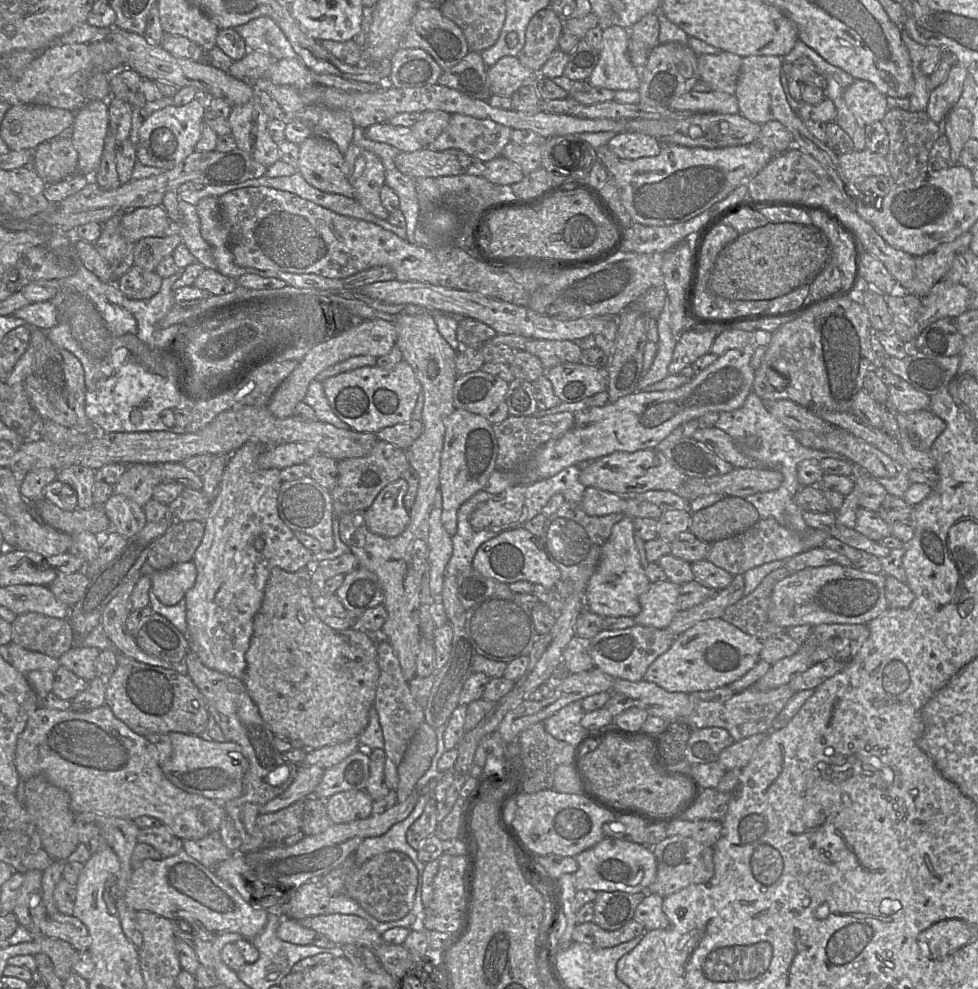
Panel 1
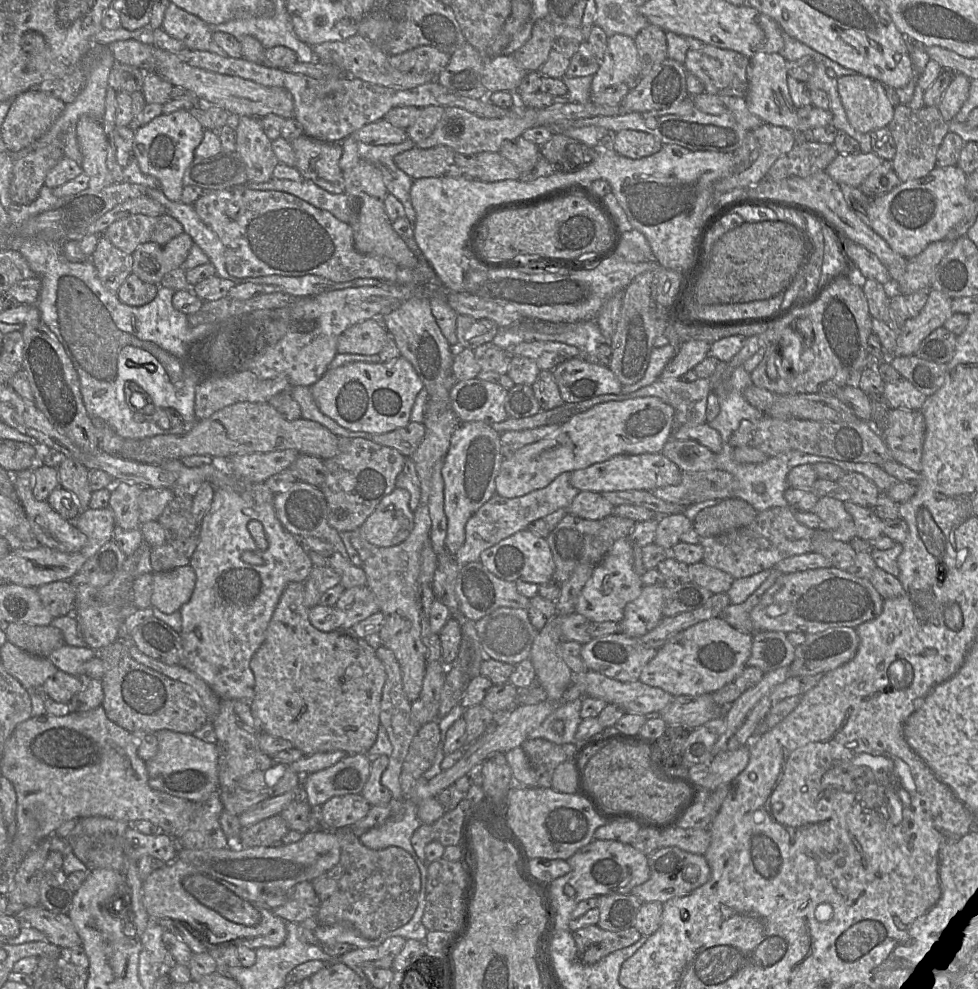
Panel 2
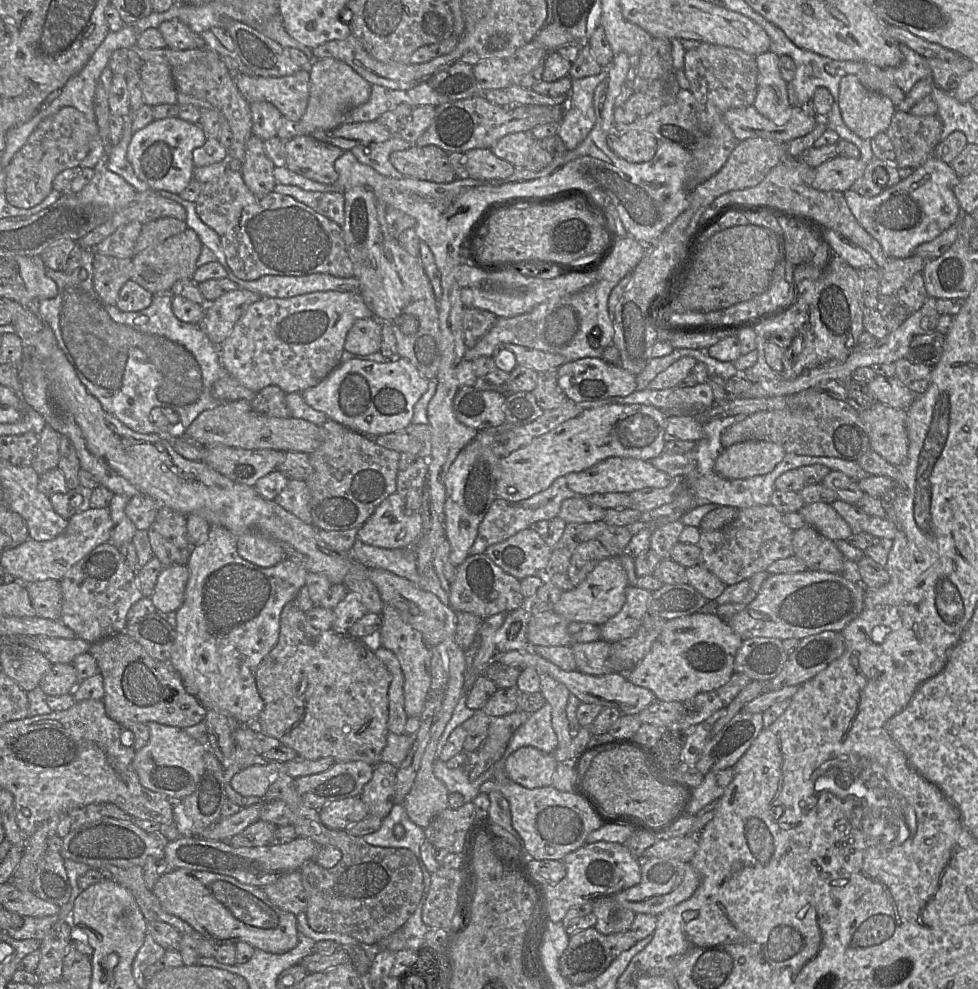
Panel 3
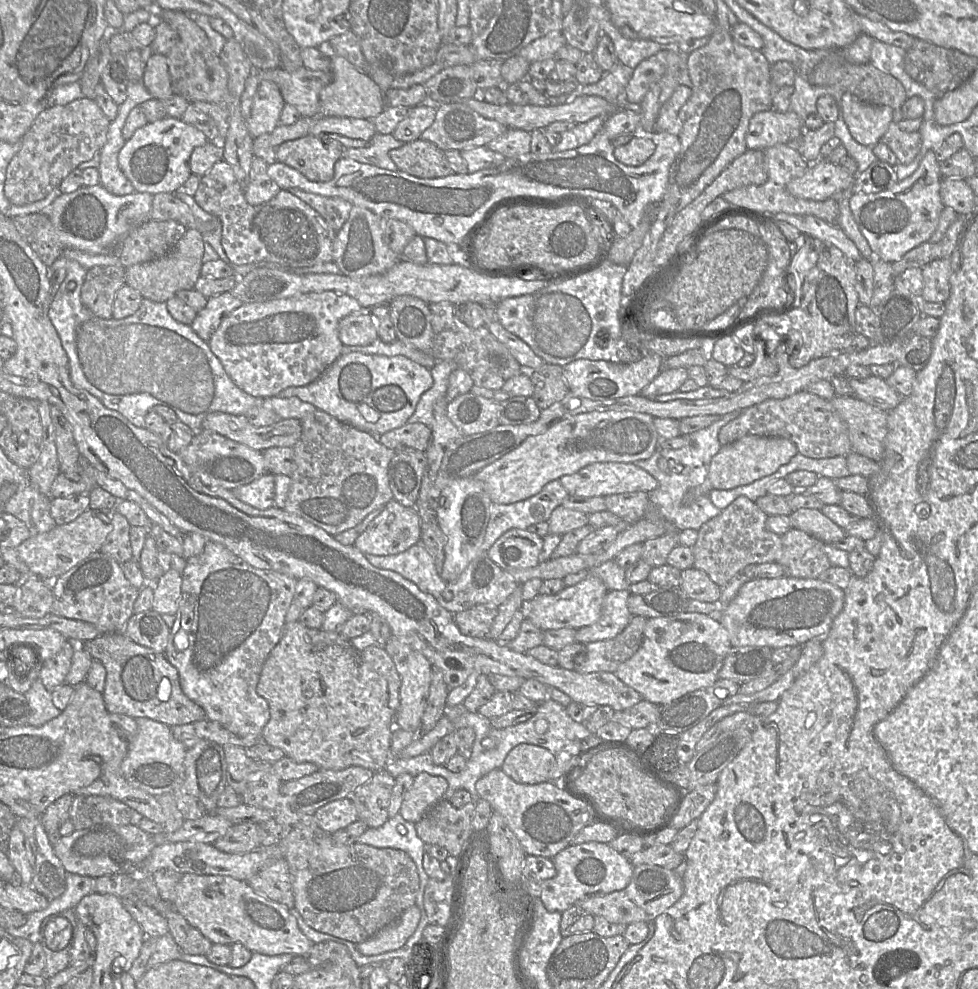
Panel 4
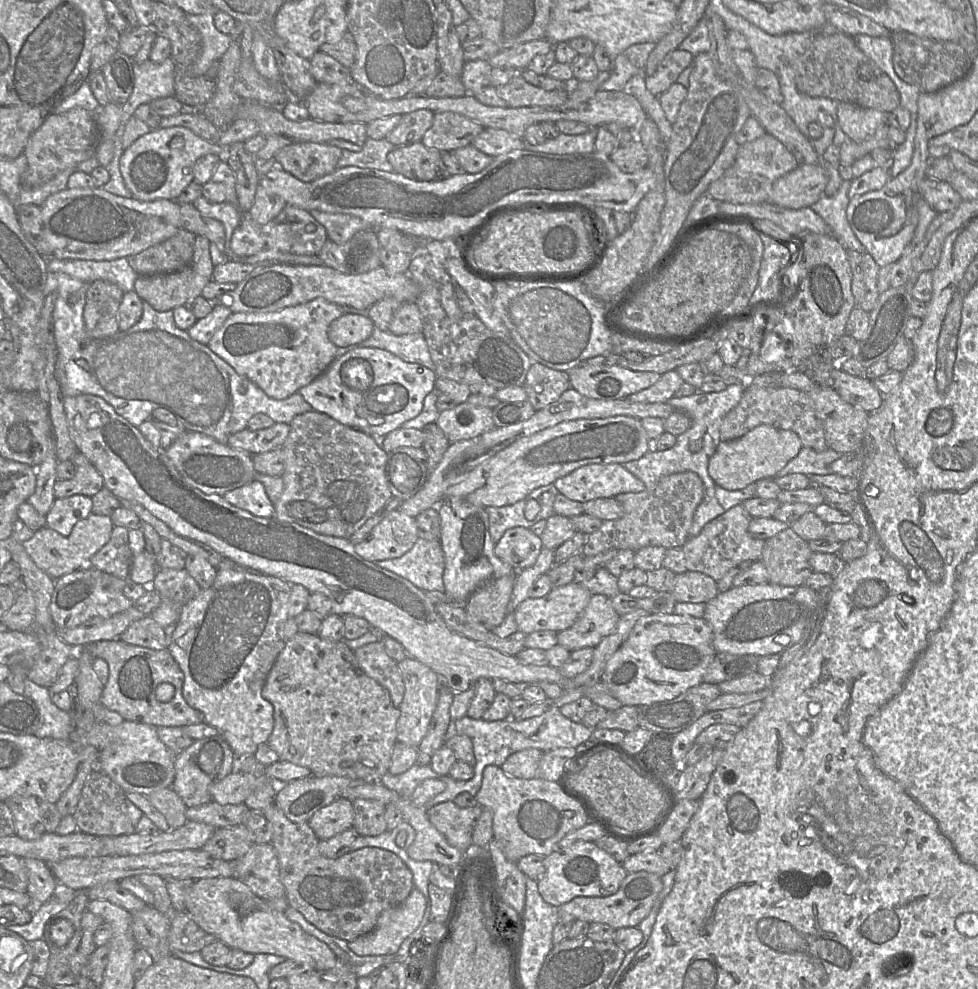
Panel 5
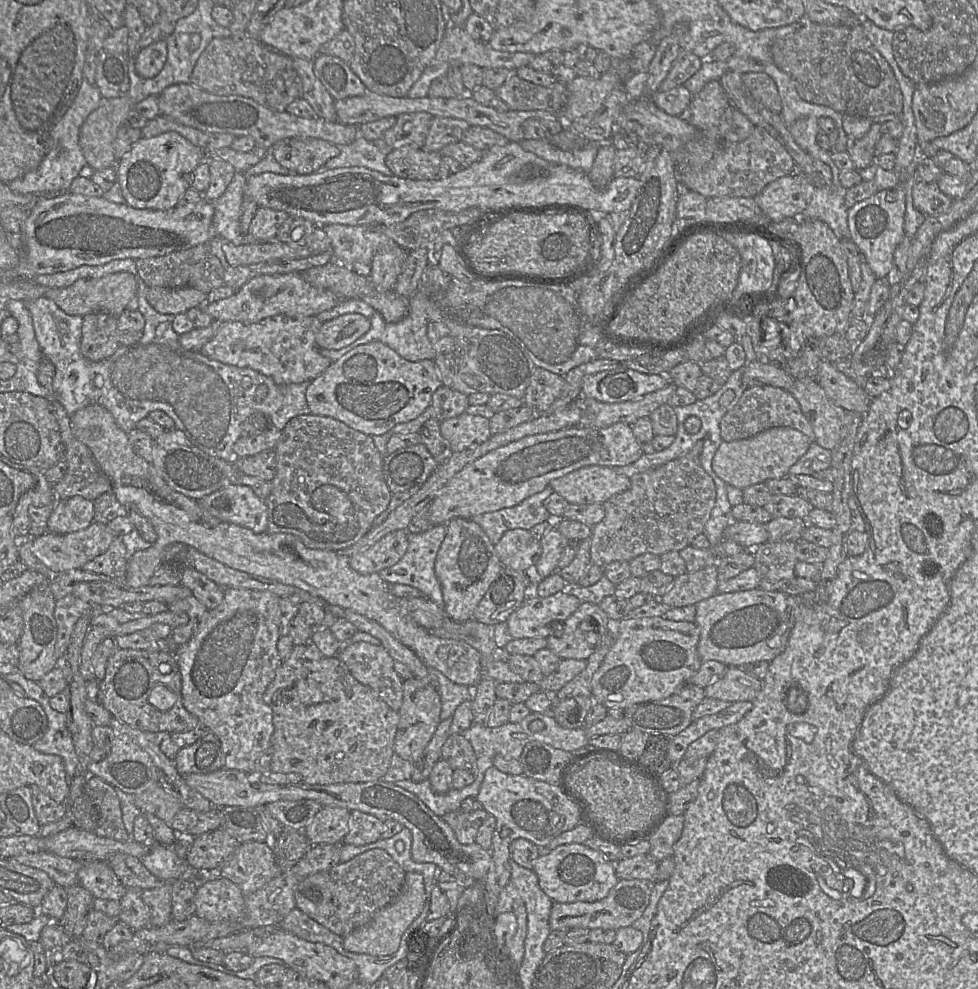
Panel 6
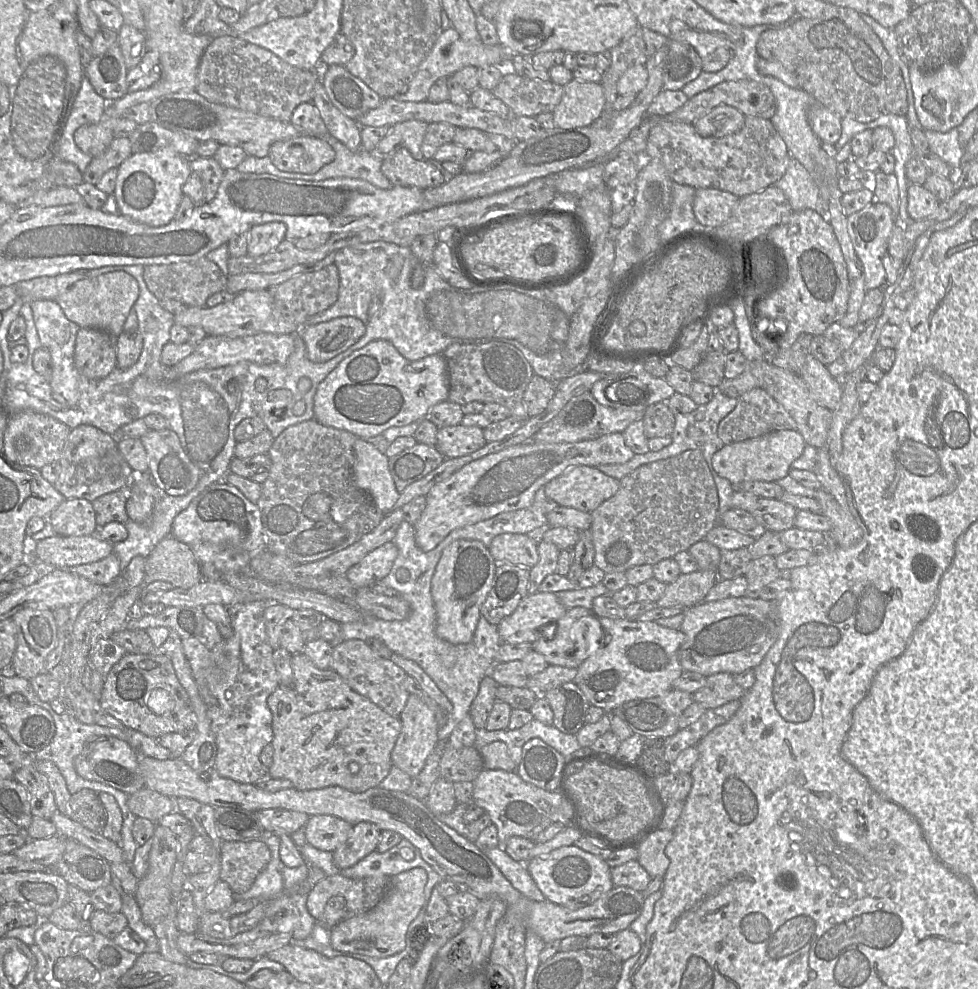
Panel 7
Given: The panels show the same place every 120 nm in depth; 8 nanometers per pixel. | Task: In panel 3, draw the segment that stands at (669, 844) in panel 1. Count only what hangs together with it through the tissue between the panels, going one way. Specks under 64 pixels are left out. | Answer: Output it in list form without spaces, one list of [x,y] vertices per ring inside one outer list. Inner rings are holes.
[[[643,858],[639,884],[612,895],[614,900],[637,913],[660,915],[667,909],[689,899],[698,889],[701,879],[689,862],[671,858]]]

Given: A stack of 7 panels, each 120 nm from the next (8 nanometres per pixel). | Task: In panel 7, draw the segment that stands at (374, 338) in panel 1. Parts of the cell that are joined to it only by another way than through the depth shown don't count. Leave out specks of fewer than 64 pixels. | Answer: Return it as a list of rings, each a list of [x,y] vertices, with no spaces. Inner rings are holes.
[[[340,317],[301,329],[307,358],[314,363],[331,360],[354,345],[366,332],[366,324],[355,317]]]

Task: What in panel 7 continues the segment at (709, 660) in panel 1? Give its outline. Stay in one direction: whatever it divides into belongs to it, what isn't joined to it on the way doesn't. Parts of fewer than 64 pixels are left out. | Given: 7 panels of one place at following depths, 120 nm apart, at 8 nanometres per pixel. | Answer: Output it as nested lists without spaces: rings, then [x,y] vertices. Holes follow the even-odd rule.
[[[598,617],[597,622],[599,640],[596,640],[596,651],[580,664],[574,678],[590,705],[602,708],[605,713],[611,713],[614,708],[630,700],[657,697],[672,689],[674,680],[684,671],[678,657],[679,648],[684,640],[684,634],[680,629],[670,629],[654,621],[636,619]]]

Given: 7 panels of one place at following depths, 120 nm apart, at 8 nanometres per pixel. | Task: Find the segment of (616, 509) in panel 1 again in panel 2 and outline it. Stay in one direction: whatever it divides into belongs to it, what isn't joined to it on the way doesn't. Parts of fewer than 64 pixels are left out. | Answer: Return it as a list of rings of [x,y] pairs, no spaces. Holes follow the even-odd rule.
[[[580,491],[566,508],[566,513],[587,520],[600,520],[612,515],[614,507],[601,493]]]

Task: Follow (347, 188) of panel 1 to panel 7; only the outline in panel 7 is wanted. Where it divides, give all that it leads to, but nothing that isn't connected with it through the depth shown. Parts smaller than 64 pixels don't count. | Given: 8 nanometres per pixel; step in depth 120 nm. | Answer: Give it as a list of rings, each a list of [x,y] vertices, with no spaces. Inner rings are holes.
[[[299,135],[274,142],[269,157],[281,171],[313,174],[334,160],[335,151],[325,137]]]

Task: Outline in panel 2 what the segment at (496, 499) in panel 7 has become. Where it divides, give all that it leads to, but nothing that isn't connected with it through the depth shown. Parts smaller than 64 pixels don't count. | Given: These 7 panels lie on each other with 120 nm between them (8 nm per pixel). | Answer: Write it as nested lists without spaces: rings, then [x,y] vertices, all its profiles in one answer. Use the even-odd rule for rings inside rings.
[[[653,396],[597,404],[561,423],[554,434],[505,456],[495,479],[495,492],[505,498],[520,497],[546,487],[563,472],[583,469],[604,462],[615,455],[661,453],[665,443],[672,437],[673,417],[674,409],[660,398]]]

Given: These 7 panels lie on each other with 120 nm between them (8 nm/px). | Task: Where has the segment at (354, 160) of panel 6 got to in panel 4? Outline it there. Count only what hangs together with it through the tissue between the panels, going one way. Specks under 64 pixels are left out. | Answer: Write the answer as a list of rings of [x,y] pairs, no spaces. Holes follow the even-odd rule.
[[[376,134],[363,148],[344,149],[344,156],[359,163],[369,164],[378,168],[397,171],[397,166],[390,158],[390,151],[403,146],[392,134]]]

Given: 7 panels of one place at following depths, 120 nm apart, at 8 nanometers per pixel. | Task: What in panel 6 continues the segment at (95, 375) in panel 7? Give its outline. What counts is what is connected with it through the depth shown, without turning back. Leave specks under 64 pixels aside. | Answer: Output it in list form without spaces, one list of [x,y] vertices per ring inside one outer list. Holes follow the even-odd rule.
[[[106,312],[83,316],[80,351],[86,359],[92,362],[106,360],[119,347],[117,316]]]

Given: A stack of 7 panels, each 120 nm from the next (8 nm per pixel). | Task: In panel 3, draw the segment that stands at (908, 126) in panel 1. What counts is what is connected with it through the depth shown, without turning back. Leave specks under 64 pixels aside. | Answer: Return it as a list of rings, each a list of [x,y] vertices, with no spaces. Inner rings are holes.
[[[896,110],[886,130],[893,144],[898,169],[917,169],[934,157],[942,122],[938,115],[916,116]]]

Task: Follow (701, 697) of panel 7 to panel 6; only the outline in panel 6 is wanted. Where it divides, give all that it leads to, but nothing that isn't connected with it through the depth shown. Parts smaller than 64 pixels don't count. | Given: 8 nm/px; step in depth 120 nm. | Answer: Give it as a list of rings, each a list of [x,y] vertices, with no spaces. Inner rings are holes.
[[[729,667],[724,675],[704,688],[705,697],[728,702],[754,701],[762,689],[762,680],[742,667]]]

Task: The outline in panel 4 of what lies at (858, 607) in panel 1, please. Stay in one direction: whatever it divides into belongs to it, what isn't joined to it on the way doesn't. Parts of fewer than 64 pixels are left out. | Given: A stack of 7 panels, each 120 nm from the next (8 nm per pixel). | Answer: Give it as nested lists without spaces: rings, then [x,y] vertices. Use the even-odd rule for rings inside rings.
[[[754,578],[744,583],[733,600],[717,613],[729,634],[732,647],[802,646],[809,640],[822,639],[842,611],[844,590],[818,578]]]

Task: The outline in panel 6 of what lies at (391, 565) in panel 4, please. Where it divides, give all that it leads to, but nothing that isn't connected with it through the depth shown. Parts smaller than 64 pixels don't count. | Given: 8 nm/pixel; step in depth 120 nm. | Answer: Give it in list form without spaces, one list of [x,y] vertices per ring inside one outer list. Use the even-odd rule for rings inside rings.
[[[447,524],[434,525],[422,533],[409,533],[408,549],[404,556],[393,566],[380,571],[380,576],[390,584],[409,585],[420,590],[427,598],[444,609],[441,585],[435,574],[435,561],[446,533]],[[400,569],[404,569],[406,573],[398,574],[397,571]]]

